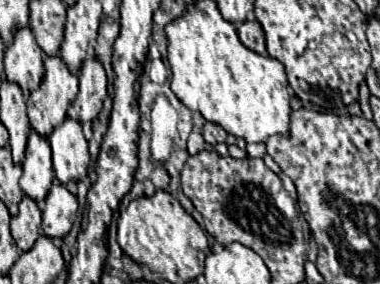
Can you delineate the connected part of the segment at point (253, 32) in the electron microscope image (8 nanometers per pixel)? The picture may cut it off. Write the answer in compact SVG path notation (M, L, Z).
M246 20L242 24L236 24L236 30L238 30L238 36L244 46L248 46L250 50L254 50L258 54L264 54L264 56L268 54L266 44L264 44L264 32L262 32L262 26L258 24L258 20Z

